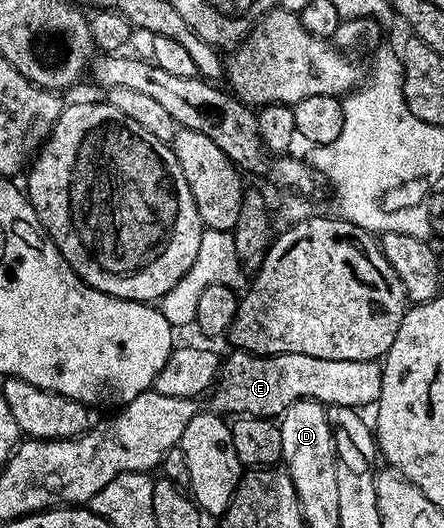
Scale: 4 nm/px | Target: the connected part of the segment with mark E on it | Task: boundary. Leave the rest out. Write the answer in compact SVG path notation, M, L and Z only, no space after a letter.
M233 351L229 358L222 360L221 372L208 398L208 408L218 415L233 413L277 419L296 401L320 401L326 407L373 407L381 398L381 366L380 360L315 359L315 355L298 353L261 357L258 353Z

